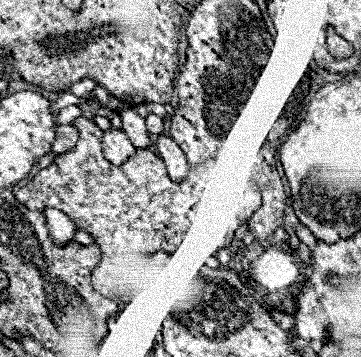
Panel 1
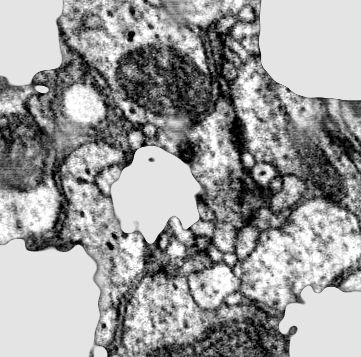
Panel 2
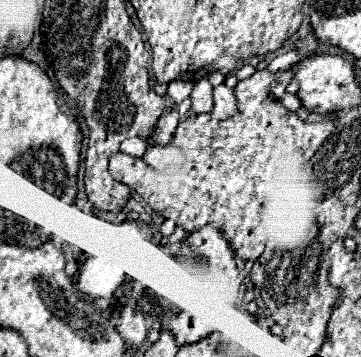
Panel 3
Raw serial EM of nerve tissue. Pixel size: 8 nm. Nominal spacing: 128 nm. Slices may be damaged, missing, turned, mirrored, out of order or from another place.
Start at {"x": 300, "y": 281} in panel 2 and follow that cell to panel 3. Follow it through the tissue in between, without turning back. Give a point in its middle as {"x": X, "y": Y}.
{"x": 326, "y": 83}

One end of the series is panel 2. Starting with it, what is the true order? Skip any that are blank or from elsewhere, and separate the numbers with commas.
2, 1, 3

